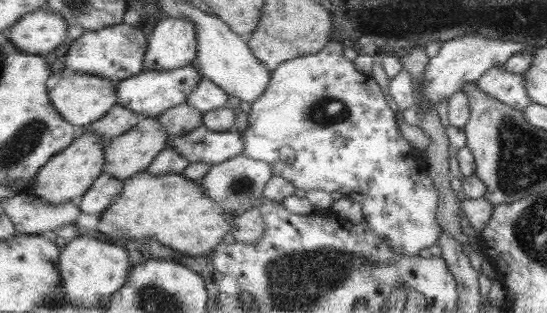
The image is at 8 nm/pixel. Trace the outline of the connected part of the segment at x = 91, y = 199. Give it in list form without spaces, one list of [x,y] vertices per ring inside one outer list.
[[[103,173],[92,185],[92,192],[82,198],[80,210],[86,214],[100,214],[115,201],[124,190],[124,181],[111,174]]]

